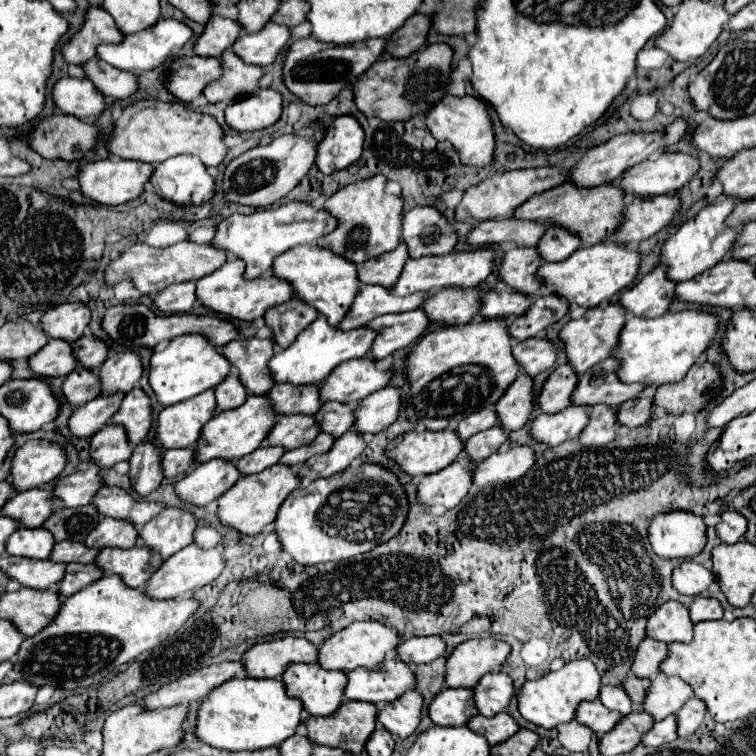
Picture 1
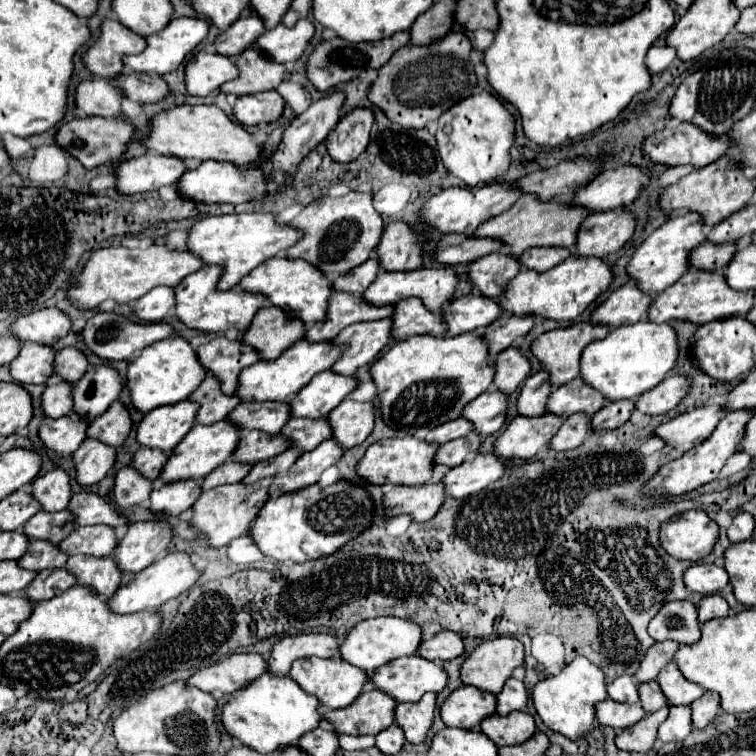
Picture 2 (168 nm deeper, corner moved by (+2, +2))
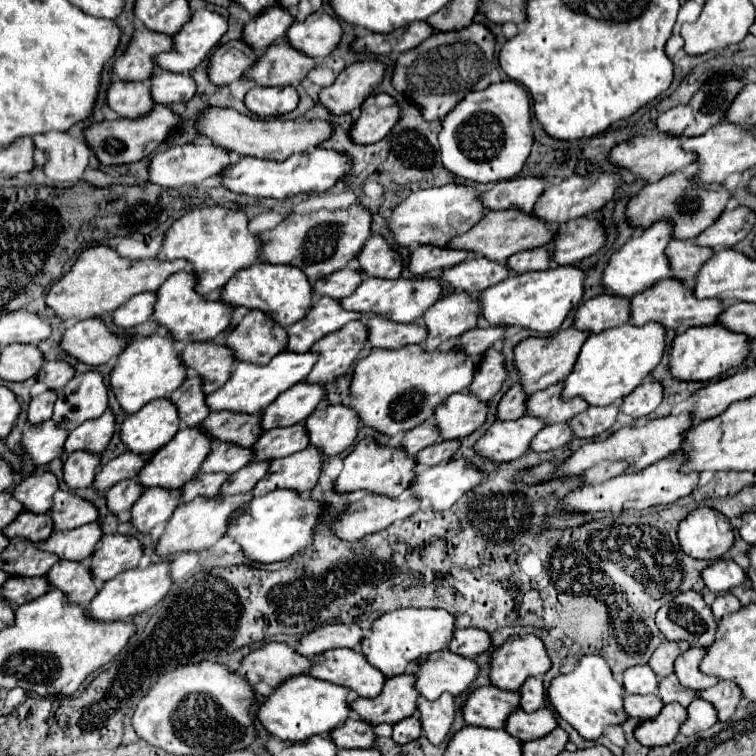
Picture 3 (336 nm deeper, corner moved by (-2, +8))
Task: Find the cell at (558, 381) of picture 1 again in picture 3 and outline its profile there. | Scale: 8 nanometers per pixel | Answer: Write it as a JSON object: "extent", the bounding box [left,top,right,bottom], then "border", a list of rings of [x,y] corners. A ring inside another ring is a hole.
{"extent":[497,384,527,420],"border":[[[521,384],[509,388],[509,392],[501,398],[497,408],[497,418],[501,420],[517,420],[527,412],[527,394]]]}

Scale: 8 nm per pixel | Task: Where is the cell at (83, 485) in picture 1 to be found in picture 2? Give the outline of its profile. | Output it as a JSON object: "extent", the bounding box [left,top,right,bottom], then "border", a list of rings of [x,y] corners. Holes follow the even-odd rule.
{"extent":[33,470,71,512],"border":[[[51,470],[45,476],[33,480],[33,498],[41,504],[45,512],[59,512],[67,508],[71,500],[71,486],[69,476],[65,470]]]}

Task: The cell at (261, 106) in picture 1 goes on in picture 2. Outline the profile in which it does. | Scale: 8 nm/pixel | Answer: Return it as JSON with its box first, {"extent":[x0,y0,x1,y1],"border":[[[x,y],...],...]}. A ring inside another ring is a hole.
{"extent":[233,90,285,126],"border":[[[277,90],[239,96],[233,106],[235,118],[243,126],[257,126],[257,124],[275,122],[281,118],[283,108],[285,108],[285,102]]]}

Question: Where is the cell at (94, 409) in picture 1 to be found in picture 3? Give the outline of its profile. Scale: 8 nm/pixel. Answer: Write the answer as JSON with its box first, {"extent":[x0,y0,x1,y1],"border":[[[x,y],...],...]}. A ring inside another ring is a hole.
{"extent":[23,420,67,466],"border":[[[45,420],[43,424],[27,424],[23,430],[23,446],[27,454],[31,454],[33,462],[41,466],[65,454],[63,444],[67,436],[67,430],[55,428],[55,420]]]}

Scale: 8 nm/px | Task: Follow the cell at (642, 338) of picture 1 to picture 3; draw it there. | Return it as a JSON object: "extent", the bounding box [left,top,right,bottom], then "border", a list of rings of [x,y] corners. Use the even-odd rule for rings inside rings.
{"extent":[563,322,665,406],"border":[[[627,322],[623,326],[591,334],[581,348],[575,370],[565,380],[563,398],[581,396],[591,406],[621,402],[623,396],[631,394],[661,362],[665,346],[665,328],[655,322],[647,322],[645,326],[633,326]]]}

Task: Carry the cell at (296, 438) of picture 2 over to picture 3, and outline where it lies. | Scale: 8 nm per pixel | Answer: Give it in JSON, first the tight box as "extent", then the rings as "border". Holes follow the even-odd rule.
{"extent":[253,424,309,462],"border":[[[293,424],[287,428],[273,428],[273,430],[265,432],[253,444],[253,450],[255,450],[253,462],[291,456],[295,452],[305,450],[307,446],[309,446],[309,436],[307,436],[305,424]]]}

